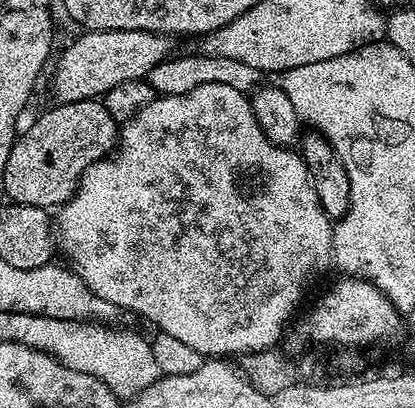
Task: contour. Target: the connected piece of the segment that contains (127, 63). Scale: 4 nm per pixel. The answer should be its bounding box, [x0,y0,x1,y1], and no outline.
[52,30,173,104]

